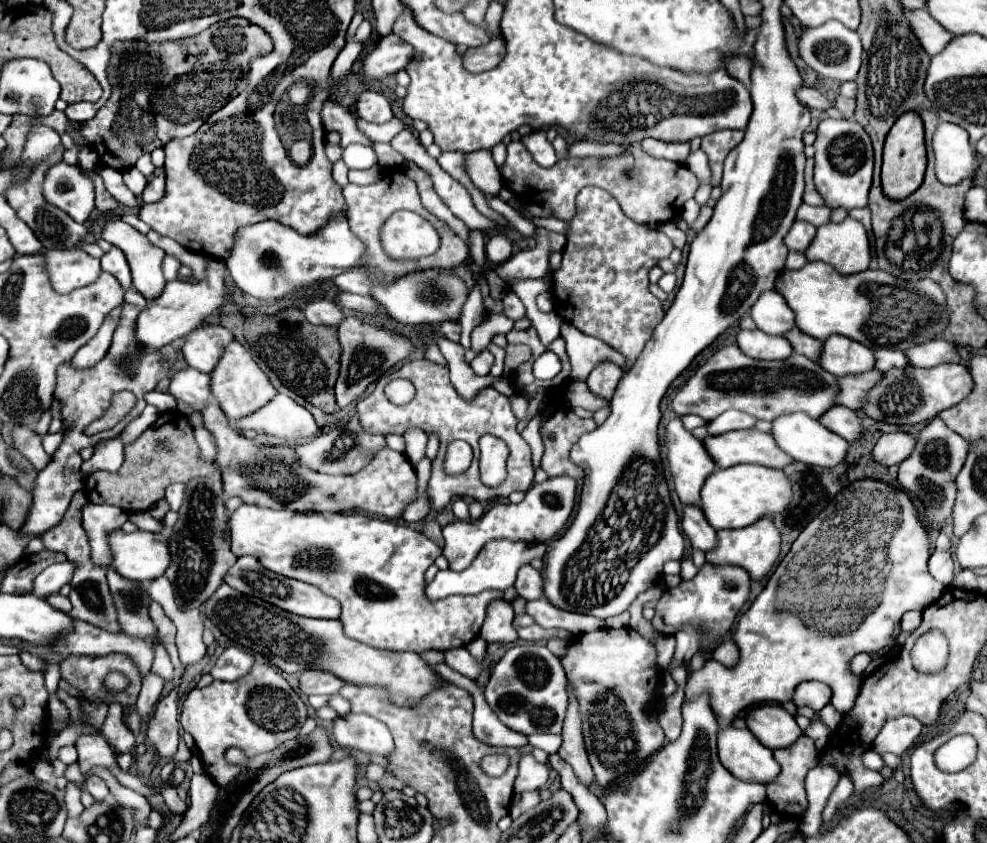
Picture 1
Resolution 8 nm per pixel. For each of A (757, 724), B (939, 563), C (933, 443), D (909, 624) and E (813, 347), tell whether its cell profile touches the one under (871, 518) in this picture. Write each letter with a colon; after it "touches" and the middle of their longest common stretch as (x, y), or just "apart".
A: touches (761, 703)
B: touches (931, 573)
C: touches (916, 508)
D: touches (905, 613)
E: apart

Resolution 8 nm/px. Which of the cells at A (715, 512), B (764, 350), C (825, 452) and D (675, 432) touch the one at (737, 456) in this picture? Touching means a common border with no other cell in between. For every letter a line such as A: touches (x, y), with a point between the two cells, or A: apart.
A: touches (751, 463)
B: apart
C: touches (779, 447)
D: touches (709, 454)

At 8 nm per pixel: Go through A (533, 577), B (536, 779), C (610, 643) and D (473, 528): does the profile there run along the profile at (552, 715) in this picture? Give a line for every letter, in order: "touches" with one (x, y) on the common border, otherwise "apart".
A: apart
B: apart
C: touches (564, 670)
D: apart

